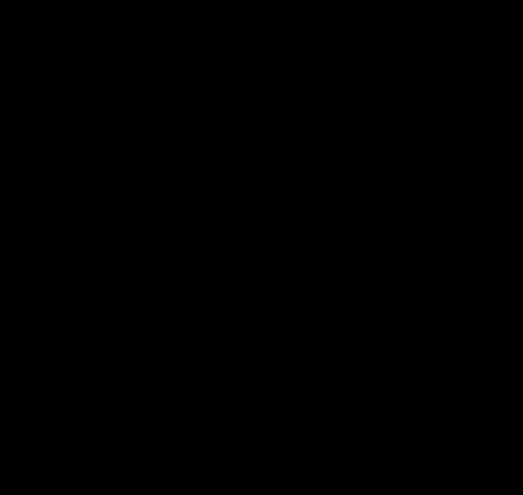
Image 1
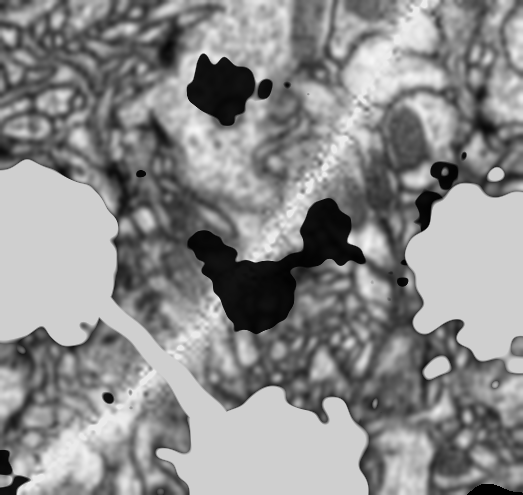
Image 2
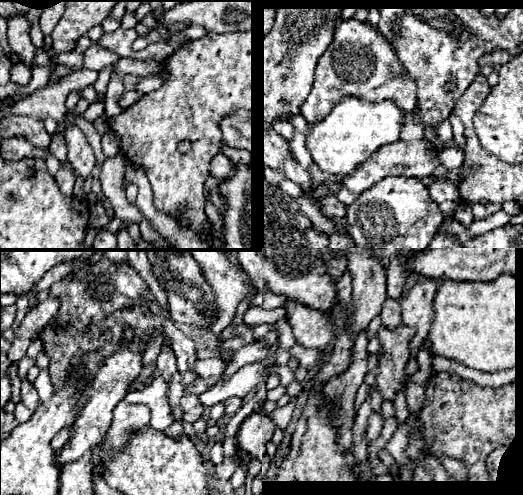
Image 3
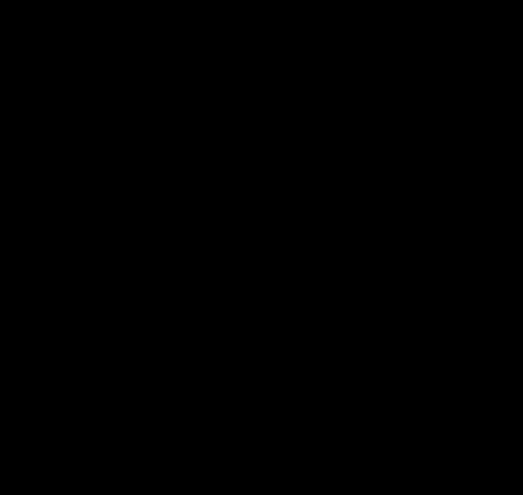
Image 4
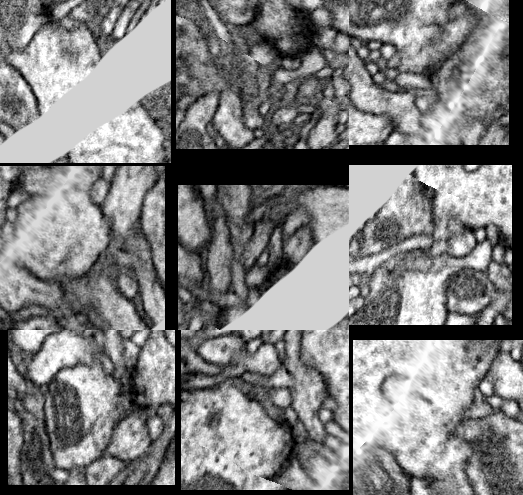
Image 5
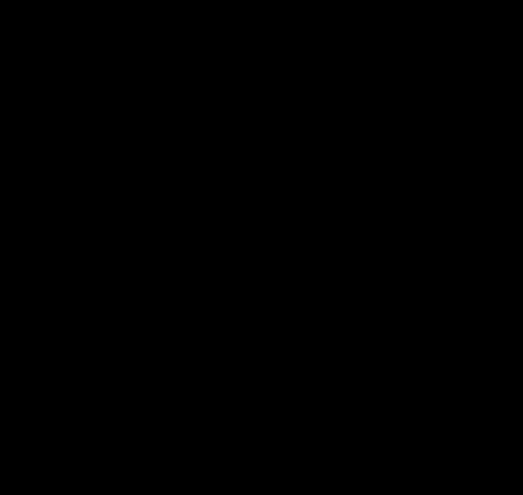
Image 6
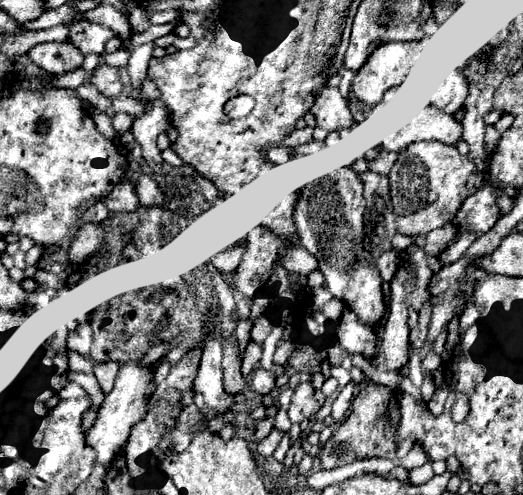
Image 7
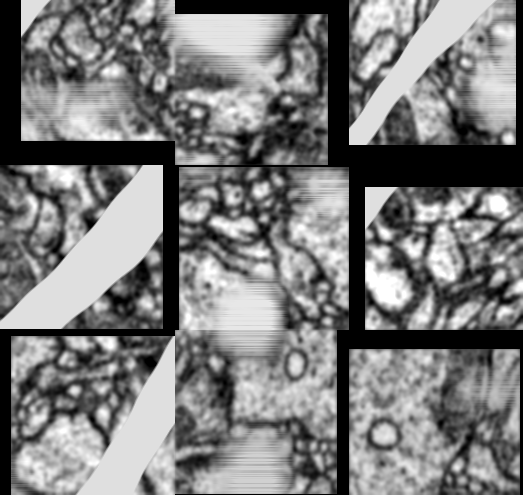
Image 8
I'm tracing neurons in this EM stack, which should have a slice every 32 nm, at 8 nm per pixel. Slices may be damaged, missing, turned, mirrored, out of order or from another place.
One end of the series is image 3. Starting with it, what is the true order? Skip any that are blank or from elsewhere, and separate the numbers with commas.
3, 2, 7, 5, 8

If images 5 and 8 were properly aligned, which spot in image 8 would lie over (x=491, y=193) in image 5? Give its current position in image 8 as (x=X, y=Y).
(x=315, y=400)

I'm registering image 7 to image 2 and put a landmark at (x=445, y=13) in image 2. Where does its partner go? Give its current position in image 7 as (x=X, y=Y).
(x=474, y=74)

